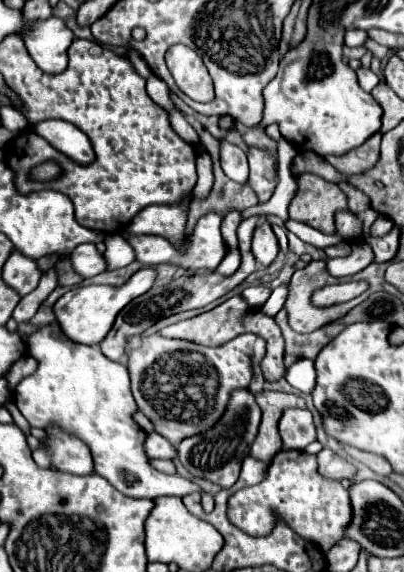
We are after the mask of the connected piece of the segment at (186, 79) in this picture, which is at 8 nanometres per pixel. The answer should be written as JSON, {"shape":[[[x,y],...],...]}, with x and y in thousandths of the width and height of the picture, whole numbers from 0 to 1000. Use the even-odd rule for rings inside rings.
{"shape":[[[428,79],[408,96],[408,101],[426,101],[426,133],[483,178],[517,178],[532,168],[527,140],[488,91],[473,84],[458,86]]]}

